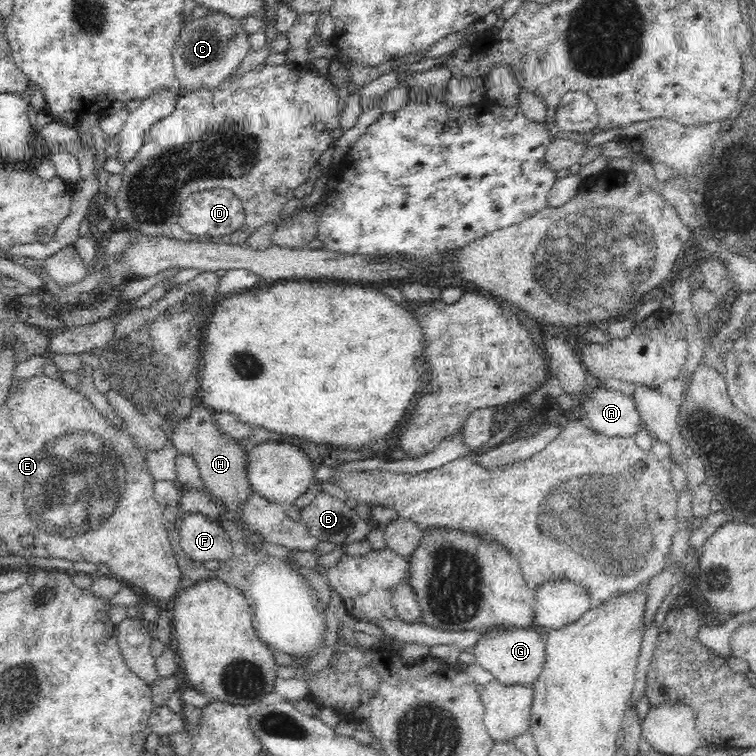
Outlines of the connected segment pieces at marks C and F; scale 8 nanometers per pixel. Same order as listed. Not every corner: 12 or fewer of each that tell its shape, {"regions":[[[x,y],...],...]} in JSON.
{"regions":[[[190,19],[174,46],[186,91],[218,89],[250,51],[239,19]],[[180,514],[182,551],[215,565],[237,552],[222,525]]]}

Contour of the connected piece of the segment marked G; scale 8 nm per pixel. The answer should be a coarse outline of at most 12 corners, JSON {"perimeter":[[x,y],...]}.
{"perimeter":[[536,627],[489,629],[472,652],[507,686],[542,674],[545,642]]}

